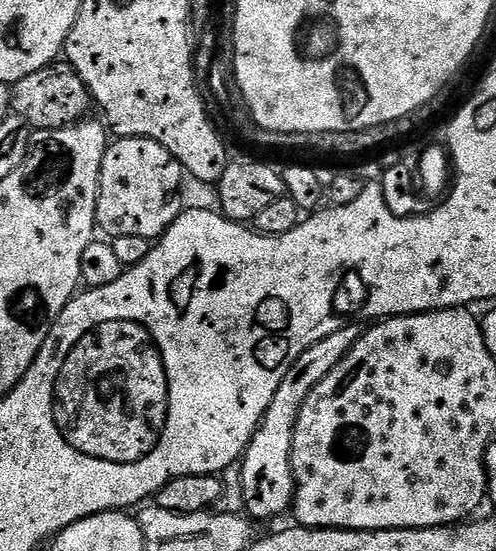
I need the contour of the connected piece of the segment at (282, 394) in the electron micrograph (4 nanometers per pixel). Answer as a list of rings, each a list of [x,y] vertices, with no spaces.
[[[359,325],[342,327],[337,333],[329,333],[329,337],[321,337],[317,345],[309,345],[297,361],[293,361],[293,369],[281,377],[281,385],[277,385],[277,393],[273,393],[273,401],[269,401],[269,409],[265,409],[263,420],[255,430],[255,436],[244,452],[241,460],[242,487],[244,491],[245,509],[257,519],[271,519],[292,508],[295,498],[295,478],[292,475],[293,433],[297,429],[297,421],[301,417],[301,409],[309,397],[309,393],[341,361],[353,345],[362,337],[364,328]]]

